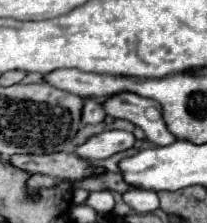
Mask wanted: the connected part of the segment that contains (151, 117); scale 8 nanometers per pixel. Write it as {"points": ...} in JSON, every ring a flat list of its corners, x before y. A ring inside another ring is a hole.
{"points":[[121,91,109,95,103,103,103,109,113,119,127,119,133,125,141,127,147,139,155,145,171,145,175,141,175,137,167,131,163,123,161,105,155,99,141,97,131,91]]}

